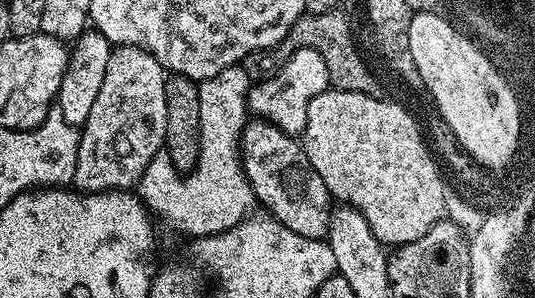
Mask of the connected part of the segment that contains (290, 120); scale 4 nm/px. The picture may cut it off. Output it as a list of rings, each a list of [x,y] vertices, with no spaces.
[[[297,49],[289,61],[277,74],[256,82],[247,95],[247,110],[252,116],[265,123],[272,123],[281,128],[286,135],[298,136],[305,129],[305,121],[309,113],[309,101],[317,97],[317,93],[328,90],[329,69],[325,69],[325,61],[317,49]]]

